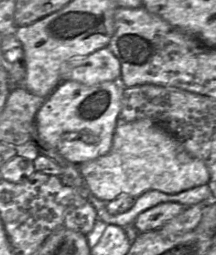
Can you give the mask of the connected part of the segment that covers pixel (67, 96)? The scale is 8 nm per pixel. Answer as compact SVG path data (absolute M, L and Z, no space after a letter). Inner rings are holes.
M62 81L35 115L35 127L40 139L77 165L107 154L119 118L123 90L119 81L104 81L94 86Z

